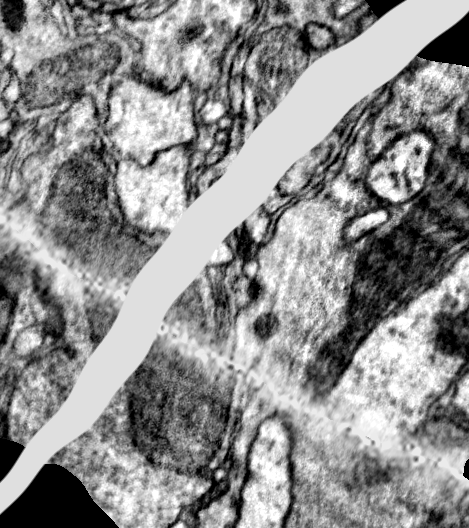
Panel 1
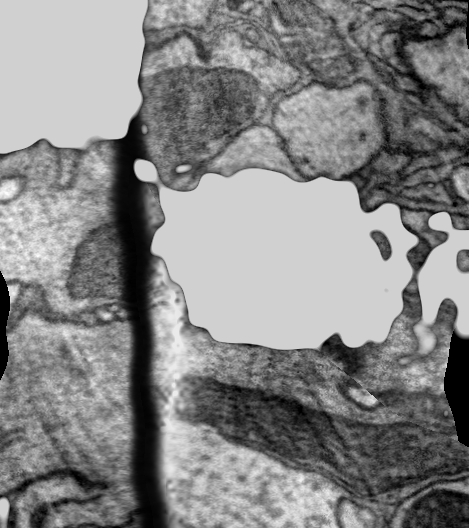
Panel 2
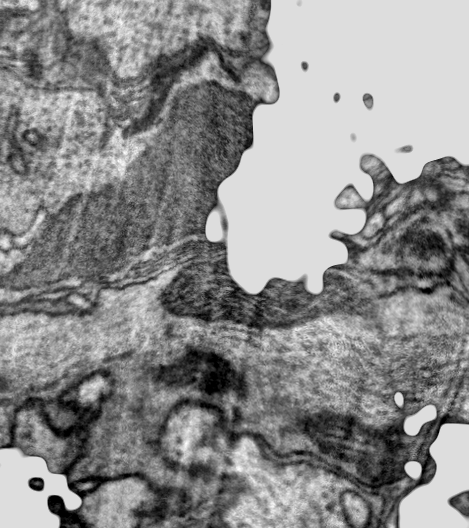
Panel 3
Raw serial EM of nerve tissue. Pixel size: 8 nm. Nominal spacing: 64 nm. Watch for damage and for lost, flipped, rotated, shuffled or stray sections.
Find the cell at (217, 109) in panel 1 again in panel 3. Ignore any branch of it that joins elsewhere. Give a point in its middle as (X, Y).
(376, 222)

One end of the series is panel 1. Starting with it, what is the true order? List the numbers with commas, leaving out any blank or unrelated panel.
1, 2, 3

